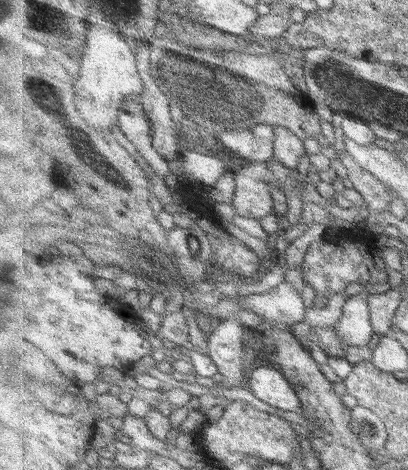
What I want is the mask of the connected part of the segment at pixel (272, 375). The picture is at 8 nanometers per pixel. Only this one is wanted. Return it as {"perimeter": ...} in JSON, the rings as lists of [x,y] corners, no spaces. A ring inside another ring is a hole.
{"perimeter":[[[271,365],[258,367],[250,373],[248,385],[255,396],[280,411],[303,410],[301,396],[279,368]]]}

